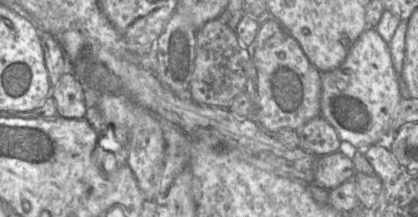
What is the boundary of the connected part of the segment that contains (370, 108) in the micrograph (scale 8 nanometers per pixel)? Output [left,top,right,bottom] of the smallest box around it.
[321,28,401,149]

